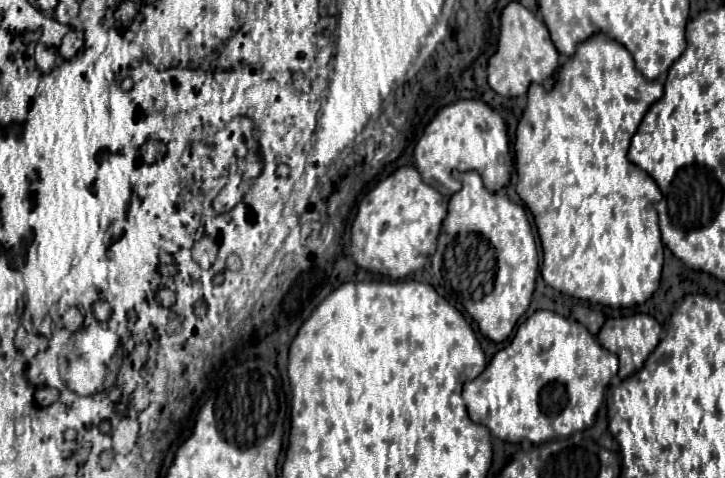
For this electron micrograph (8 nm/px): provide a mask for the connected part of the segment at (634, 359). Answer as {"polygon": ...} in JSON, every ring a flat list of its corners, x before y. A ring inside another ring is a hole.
{"polygon":[[629,315,619,319,607,319,603,329,597,335,597,341,611,353,617,353,619,357,619,379,627,379,643,369,647,357,655,351,657,343,661,341,661,325,649,317,649,315]]}

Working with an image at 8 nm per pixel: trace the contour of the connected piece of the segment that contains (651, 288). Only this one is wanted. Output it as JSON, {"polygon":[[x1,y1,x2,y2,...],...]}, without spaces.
{"polygon":[[593,35,587,41,579,43,577,53,573,57,569,57,569,61,565,65,561,65,561,69,557,73,557,83,555,83,555,87,551,91,543,91,543,87,537,85,537,83,533,83,529,87,527,109,525,109,525,113,523,113,521,121,519,121,517,141,515,141,517,173,519,173,517,193,523,199,523,203,531,209,531,213,535,217,537,233,539,233,539,239,541,239,541,245,543,245,543,269,541,269,541,275,543,275,545,283,549,287,553,287,555,291,559,291,563,295,569,295,569,297,589,301,589,303,599,303,599,305,613,307,613,309,615,307,625,309,625,307,643,305,659,289,661,269,663,269,663,243,661,243,661,235,659,235,655,205,661,201,661,191,659,191,657,183,653,183,653,179,649,175,645,175,645,171,641,171,637,165,629,163,627,151,629,151,631,139,637,133,645,113,661,97,663,97,663,85,657,83,657,81,647,81,637,71,629,51,625,51,625,47,621,47,617,41,607,39,605,35]]}

